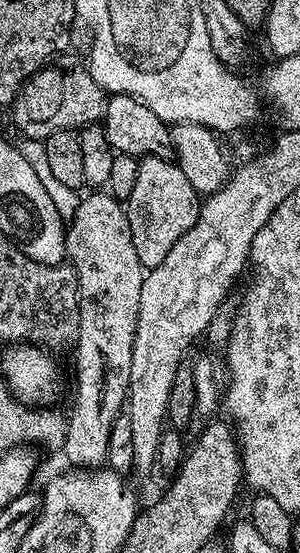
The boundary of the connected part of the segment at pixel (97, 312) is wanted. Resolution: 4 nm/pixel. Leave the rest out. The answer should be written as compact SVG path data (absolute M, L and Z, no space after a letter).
M98 189L90 196L83 198L79 202L76 213L68 221L66 229L66 259L69 266L73 267L76 277L78 278L78 292L80 293L80 321L78 322L78 338L76 340L76 348L78 347L78 356L75 357L74 363L78 366L78 384L74 387L74 404L68 410L68 420L66 423L66 446L64 454L71 468L74 469L98 469L107 462L106 454L109 449L109 438L112 434L112 425L117 421L119 415L123 414L124 408L127 406L127 395L129 393L130 378L132 377L132 353L133 339L136 333L138 306L140 305L140 289L144 278L144 268L140 257L136 257L136 245L132 243L132 233L128 225L128 217L126 216L126 208L113 195L105 190Z

